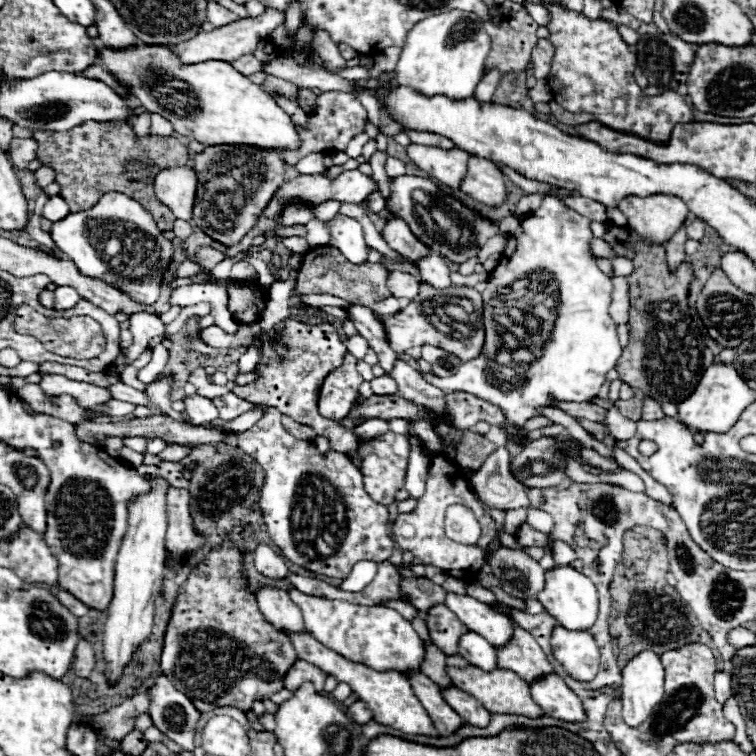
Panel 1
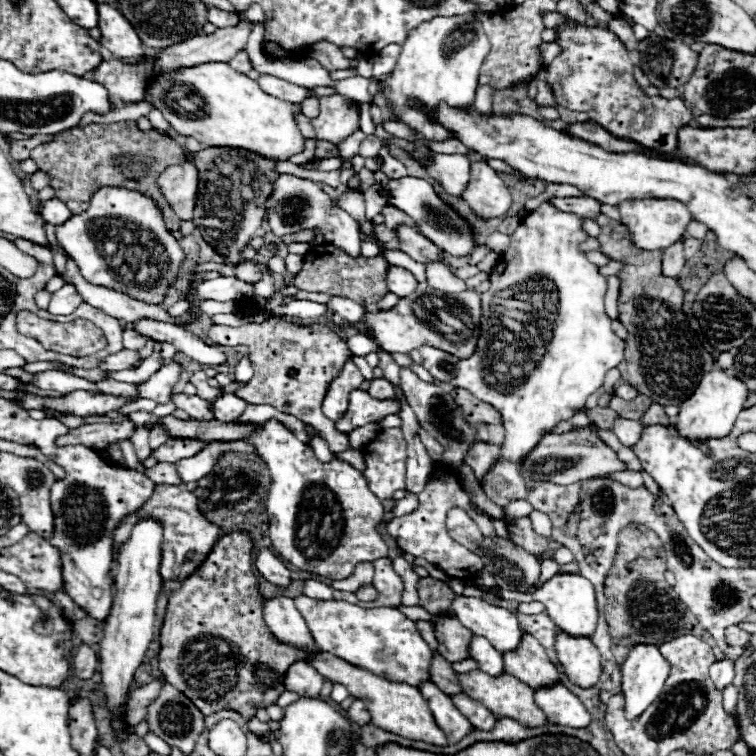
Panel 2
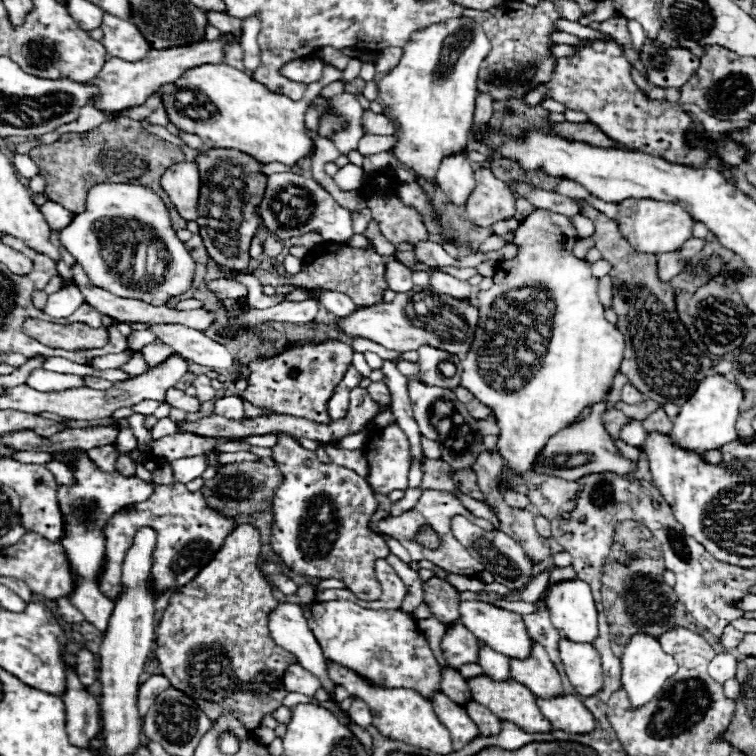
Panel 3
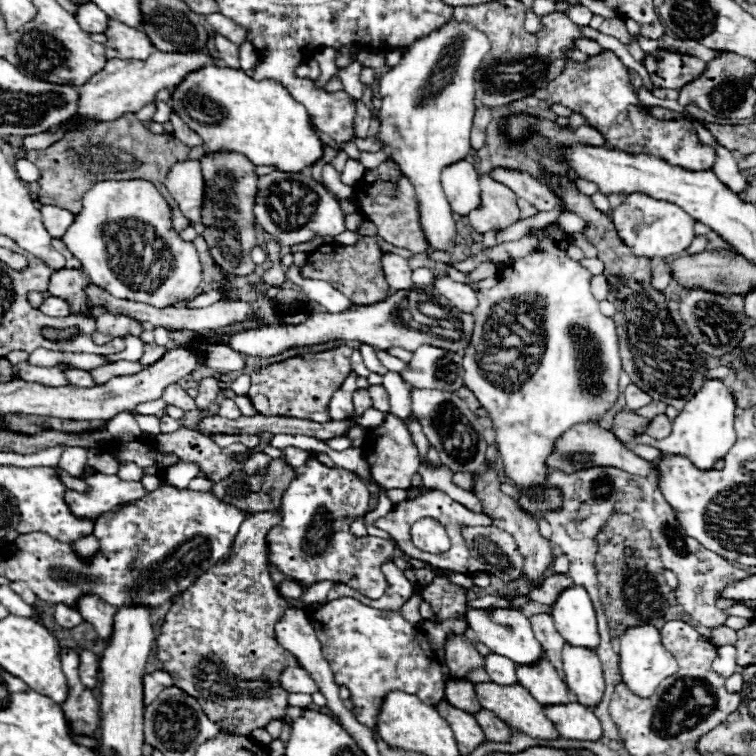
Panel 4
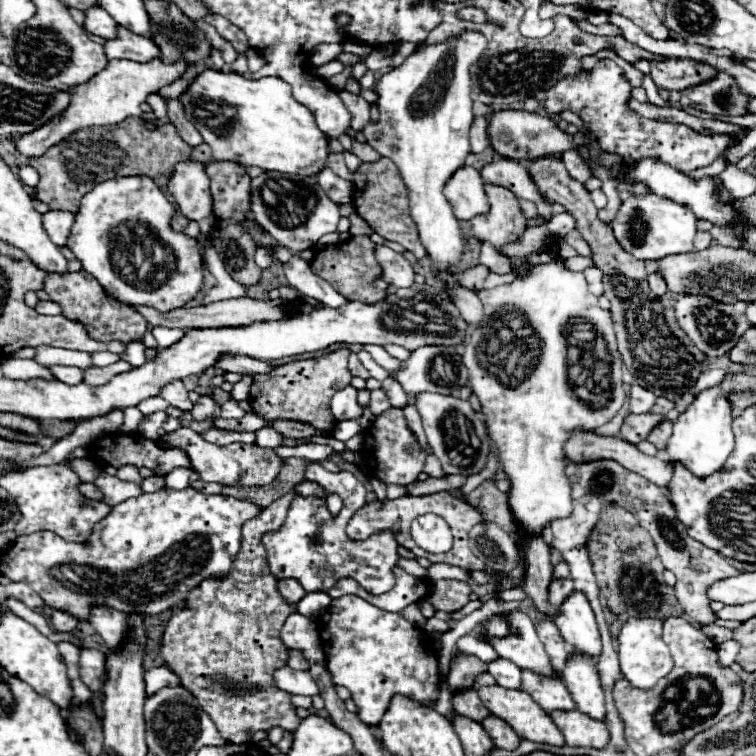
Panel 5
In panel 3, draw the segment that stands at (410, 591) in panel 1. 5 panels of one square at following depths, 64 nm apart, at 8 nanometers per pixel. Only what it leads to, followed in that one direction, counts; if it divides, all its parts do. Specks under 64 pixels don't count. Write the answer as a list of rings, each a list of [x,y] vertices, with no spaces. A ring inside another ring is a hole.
[[[430,578],[428,582],[424,582],[424,602],[440,622],[460,620],[460,592],[446,580]]]

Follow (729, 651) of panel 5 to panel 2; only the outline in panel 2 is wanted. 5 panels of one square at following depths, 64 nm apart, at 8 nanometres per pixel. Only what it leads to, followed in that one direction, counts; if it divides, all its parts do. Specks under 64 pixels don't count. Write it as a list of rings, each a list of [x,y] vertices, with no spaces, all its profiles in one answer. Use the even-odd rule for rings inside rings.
[[[730,658],[716,660],[710,666],[708,672],[710,672],[710,678],[714,680],[714,684],[718,684],[718,688],[722,690],[726,684],[732,684],[732,678],[734,678],[734,660],[730,660]]]

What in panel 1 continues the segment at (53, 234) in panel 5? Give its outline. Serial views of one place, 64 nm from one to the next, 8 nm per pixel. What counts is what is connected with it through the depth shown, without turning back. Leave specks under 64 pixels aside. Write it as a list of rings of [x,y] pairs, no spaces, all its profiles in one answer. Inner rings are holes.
[[[52,196],[48,198],[46,206],[44,206],[44,218],[48,218],[50,222],[58,222],[62,218],[66,218],[70,214],[66,202],[60,196]]]

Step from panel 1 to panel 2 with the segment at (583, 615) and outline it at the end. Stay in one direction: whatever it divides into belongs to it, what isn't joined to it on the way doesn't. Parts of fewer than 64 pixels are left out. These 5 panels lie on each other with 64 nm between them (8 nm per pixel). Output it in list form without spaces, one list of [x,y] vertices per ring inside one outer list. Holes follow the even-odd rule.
[[[556,574],[552,580],[548,580],[536,594],[520,593],[518,591],[509,591],[501,587],[486,588],[484,586],[475,585],[478,589],[488,593],[494,593],[502,599],[516,600],[518,603],[529,603],[532,601],[542,602],[546,606],[548,616],[552,618],[552,622],[566,634],[574,636],[574,638],[590,638],[594,634],[596,628],[596,620],[598,620],[598,608],[596,608],[596,596],[594,596],[594,586],[582,578],[580,574]]]

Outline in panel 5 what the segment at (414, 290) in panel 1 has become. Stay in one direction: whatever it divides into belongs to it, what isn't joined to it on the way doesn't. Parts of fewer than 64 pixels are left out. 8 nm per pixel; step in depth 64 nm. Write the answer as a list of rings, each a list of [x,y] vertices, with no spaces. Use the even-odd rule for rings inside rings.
[[[376,244],[376,260],[382,268],[384,280],[394,288],[410,288],[414,284],[414,270],[410,262],[384,244]]]

